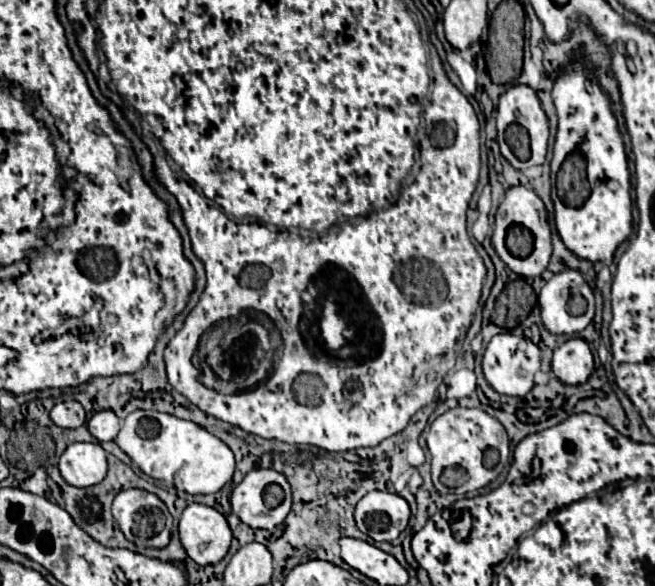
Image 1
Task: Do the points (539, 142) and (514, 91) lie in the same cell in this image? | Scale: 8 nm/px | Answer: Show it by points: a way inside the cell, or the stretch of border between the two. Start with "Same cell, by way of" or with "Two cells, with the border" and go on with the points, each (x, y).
Same cell, by way of (530, 118)

